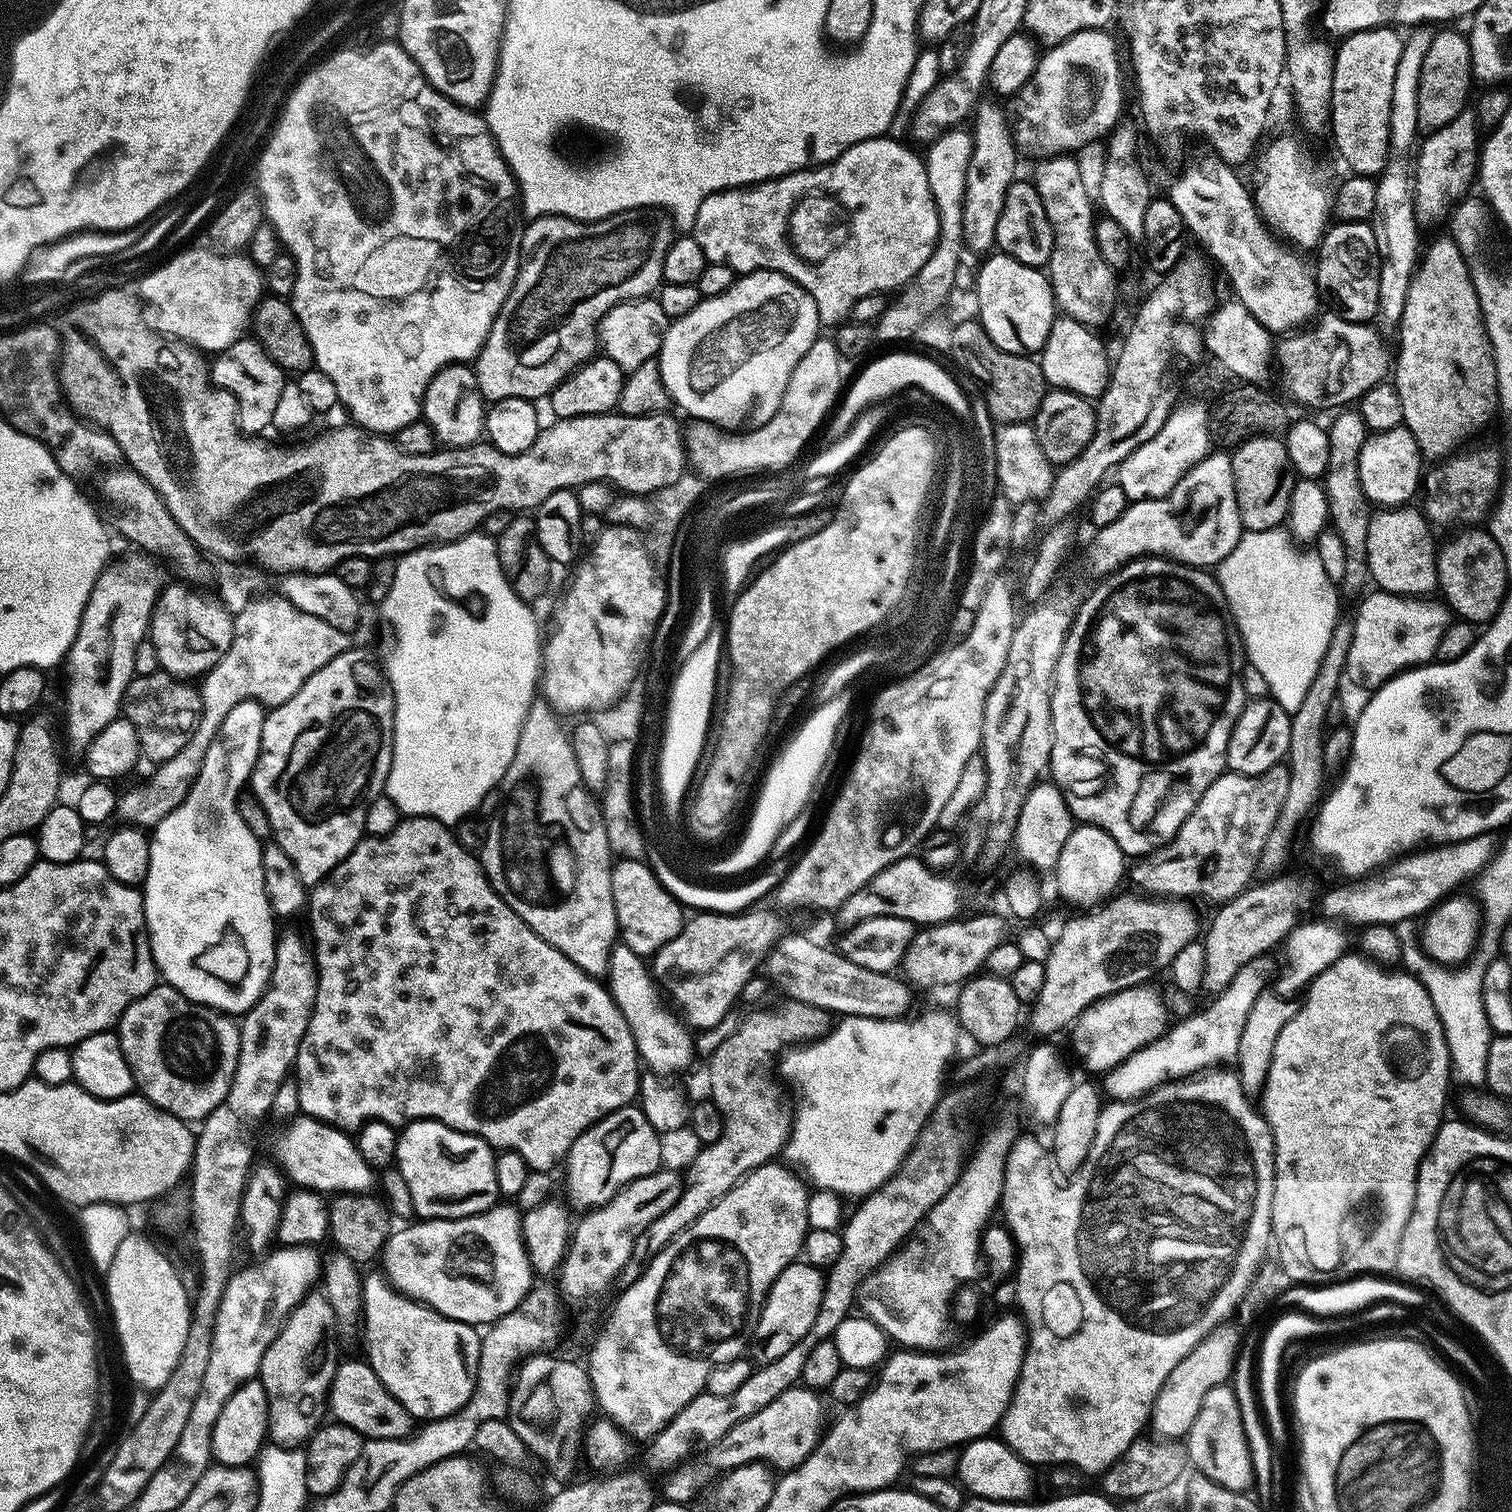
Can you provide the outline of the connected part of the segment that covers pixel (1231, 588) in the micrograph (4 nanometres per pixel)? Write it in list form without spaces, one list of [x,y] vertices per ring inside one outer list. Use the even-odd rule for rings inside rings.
[[[1282,528],[1245,531],[1231,554],[1217,565],[1216,577],[1244,643],[1247,661],[1266,679],[1273,701],[1282,706],[1284,712],[1291,714],[1302,706],[1306,698],[1340,613],[1337,587],[1323,569],[1321,559],[1311,551],[1297,552],[1284,531]]]

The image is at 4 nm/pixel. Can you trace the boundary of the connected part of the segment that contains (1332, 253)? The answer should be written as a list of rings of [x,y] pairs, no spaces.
[[[1359,220],[1333,223],[1325,231],[1316,254],[1316,289],[1325,301],[1328,299],[1332,303],[1329,304],[1331,311],[1355,324],[1375,321],[1378,310],[1380,251],[1371,223]]]

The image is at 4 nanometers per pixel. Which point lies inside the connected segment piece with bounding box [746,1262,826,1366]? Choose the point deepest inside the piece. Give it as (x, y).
(789, 1310)

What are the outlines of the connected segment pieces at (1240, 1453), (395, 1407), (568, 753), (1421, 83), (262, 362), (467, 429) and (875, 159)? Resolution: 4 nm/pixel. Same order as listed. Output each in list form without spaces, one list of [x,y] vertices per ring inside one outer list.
[[[1219,1384],[1202,1398],[1202,1410],[1198,1410],[1198,1418],[1194,1418],[1194,1426],[1190,1426],[1186,1437],[1186,1456],[1197,1473],[1214,1482],[1218,1486],[1226,1486],[1226,1490],[1235,1492],[1248,1492],[1253,1487],[1254,1477],[1252,1475],[1252,1459],[1248,1449],[1248,1439],[1242,1426],[1242,1414],[1238,1406],[1238,1398],[1235,1397],[1233,1389],[1228,1384]]]
[[[363,1359],[337,1363],[326,1404],[335,1423],[350,1426],[369,1440],[400,1440],[414,1431],[414,1418],[382,1386],[378,1374]]]
[[[547,699],[533,700],[522,730],[514,762],[498,785],[504,797],[496,817],[484,836],[484,873],[492,888],[550,946],[554,946],[583,972],[597,978],[608,971],[612,947],[618,940],[618,925],[612,893],[614,853],[606,838],[606,826],[597,797],[585,786],[574,762],[569,729],[560,725],[561,717]]]
[[[1439,32],[1432,37],[1430,48],[1422,62],[1421,77],[1418,78],[1418,120],[1419,131],[1424,134],[1446,127],[1448,122],[1461,114],[1469,103],[1468,91],[1474,85],[1472,55],[1467,35],[1460,32]]]
[[[241,338],[233,342],[229,348],[211,361],[210,375],[217,388],[227,388],[236,395],[238,405],[238,423],[244,434],[260,434],[264,427],[268,428],[274,418],[274,410],[278,405],[279,395],[286,383],[283,368],[268,357],[261,344],[252,338]]]
[[[467,363],[449,364],[428,383],[422,405],[422,416],[441,445],[451,449],[469,448],[477,443],[485,435],[485,415],[486,397],[480,390],[475,371]]]
[[[877,138],[874,140],[857,140],[855,144],[844,149],[842,155],[828,164],[813,166],[803,172],[791,172],[788,176],[777,176],[774,180],[766,180],[755,186],[743,188],[730,188],[727,192],[715,192],[702,206],[698,206],[698,214],[690,235],[696,239],[698,246],[702,246],[702,254],[710,264],[725,264],[730,266],[737,274],[749,272],[783,272],[798,286],[802,286],[814,298],[816,309],[820,315],[821,325],[839,325],[847,321],[852,315],[852,304],[863,296],[888,294],[891,288],[900,290],[909,281],[915,279],[923,264],[930,258],[939,238],[939,212],[935,206],[930,186],[927,184],[927,170],[925,161],[916,157],[906,143],[899,139]]]

